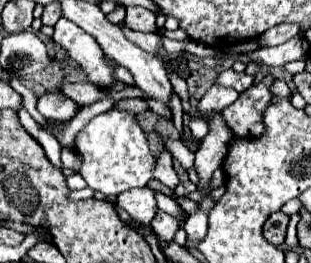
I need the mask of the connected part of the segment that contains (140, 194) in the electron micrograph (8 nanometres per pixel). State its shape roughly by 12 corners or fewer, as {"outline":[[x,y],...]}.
{"outline":[[135,189],[117,197],[117,205],[143,225],[155,211],[153,191]]}

